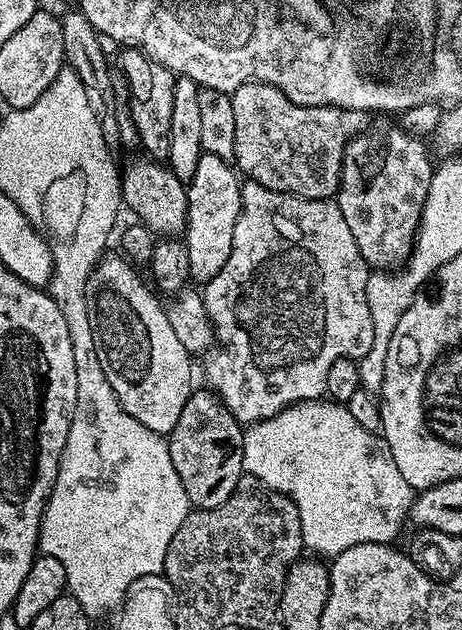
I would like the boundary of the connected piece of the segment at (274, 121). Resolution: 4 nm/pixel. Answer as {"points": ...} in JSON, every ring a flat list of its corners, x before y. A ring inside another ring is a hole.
{"points":[[245,82,231,95,235,113,235,143,232,155,235,167,247,178,269,191,295,195,304,199,333,199,342,176,343,152,347,143,359,133,371,129,371,113,366,110,344,109,324,105,304,107,294,104,274,84]]}

